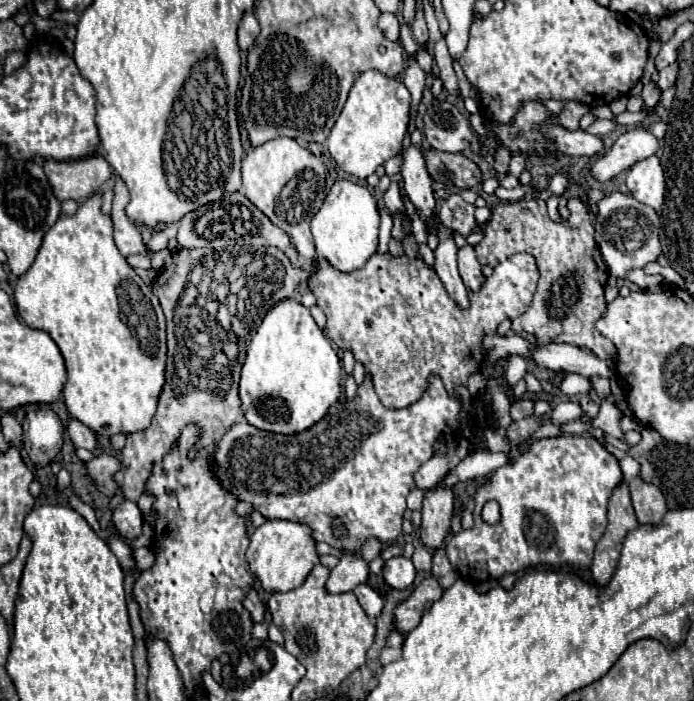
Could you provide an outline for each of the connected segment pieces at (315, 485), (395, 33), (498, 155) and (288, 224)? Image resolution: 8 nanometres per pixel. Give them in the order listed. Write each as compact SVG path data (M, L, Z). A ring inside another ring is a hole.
M432 375L428 379L428 389L422 397L404 407L404 409L388 409L380 403L372 377L364 377L362 385L356 391L356 397L344 403L336 403L328 409L324 419L312 425L306 431L282 435L282 433L268 433L240 421L232 425L226 433L220 435L216 447L212 451L212 473L228 489L238 501L248 501L254 511L260 511L266 519L286 519L304 523L312 529L314 541L324 541L336 549L360 553L362 545L374 537L380 543L392 543L402 533L402 515L406 511L406 497L416 487L414 473L422 463L426 463L434 455L434 441L438 441L444 433L464 435L470 443L478 449L482 445L482 431L490 427L490 405L484 403L480 397L470 397L468 403L468 419L464 419L466 405L460 397L450 395L444 389L440 377ZM340 515L348 527L348 537L338 539L332 533L332 519Z
M382 13L382 15L380 15L380 21L378 21L378 27L382 29L382 33L384 33L390 41L398 41L398 37L400 37L400 23L398 23L396 15L392 15L392 13Z
M498 145L496 153L494 153L494 169L498 175L506 175L508 173L508 165L510 165L510 151L502 145Z
M290 137L270 139L264 145L248 151L242 159L244 195L268 215L272 223L282 227L290 237L308 271L316 271L316 251L310 233L310 221L324 203L326 167L306 147Z

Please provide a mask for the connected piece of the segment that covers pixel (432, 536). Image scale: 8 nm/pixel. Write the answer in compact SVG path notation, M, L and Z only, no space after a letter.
M434 487L428 491L422 507L422 525L420 525L420 541L430 547L442 547L444 539L450 533L450 521L454 513L454 495L450 489Z

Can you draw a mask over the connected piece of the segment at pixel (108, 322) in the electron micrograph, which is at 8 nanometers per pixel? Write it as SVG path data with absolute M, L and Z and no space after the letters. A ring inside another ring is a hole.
M92 193L78 205L74 215L60 215L46 231L32 267L16 279L14 295L18 315L26 325L46 331L62 351L68 369L64 401L72 417L102 437L136 433L150 425L164 385L166 365L166 323L158 297L128 265L116 249L112 219L100 211L102 193Z

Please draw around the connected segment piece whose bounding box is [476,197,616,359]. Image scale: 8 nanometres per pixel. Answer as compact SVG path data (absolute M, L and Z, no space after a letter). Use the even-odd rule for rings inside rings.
M570 197L570 217L560 223L548 217L544 201L520 199L516 203L494 205L492 217L486 223L484 241L476 247L480 265L496 267L506 257L522 251L536 259L540 281L528 311L512 321L512 331L532 335L536 343L554 341L588 347L600 359L614 359L616 347L596 331L596 321L606 309L604 285L608 281L608 267L594 241L594 227L586 203L578 197Z

